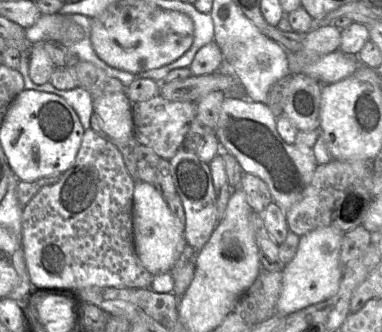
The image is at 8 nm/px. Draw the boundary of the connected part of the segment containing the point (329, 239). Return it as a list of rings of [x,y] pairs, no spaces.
[[[321,227],[300,237],[295,256],[282,270],[276,314],[287,316],[337,293],[344,270],[339,259],[342,240],[343,232],[333,227]]]

